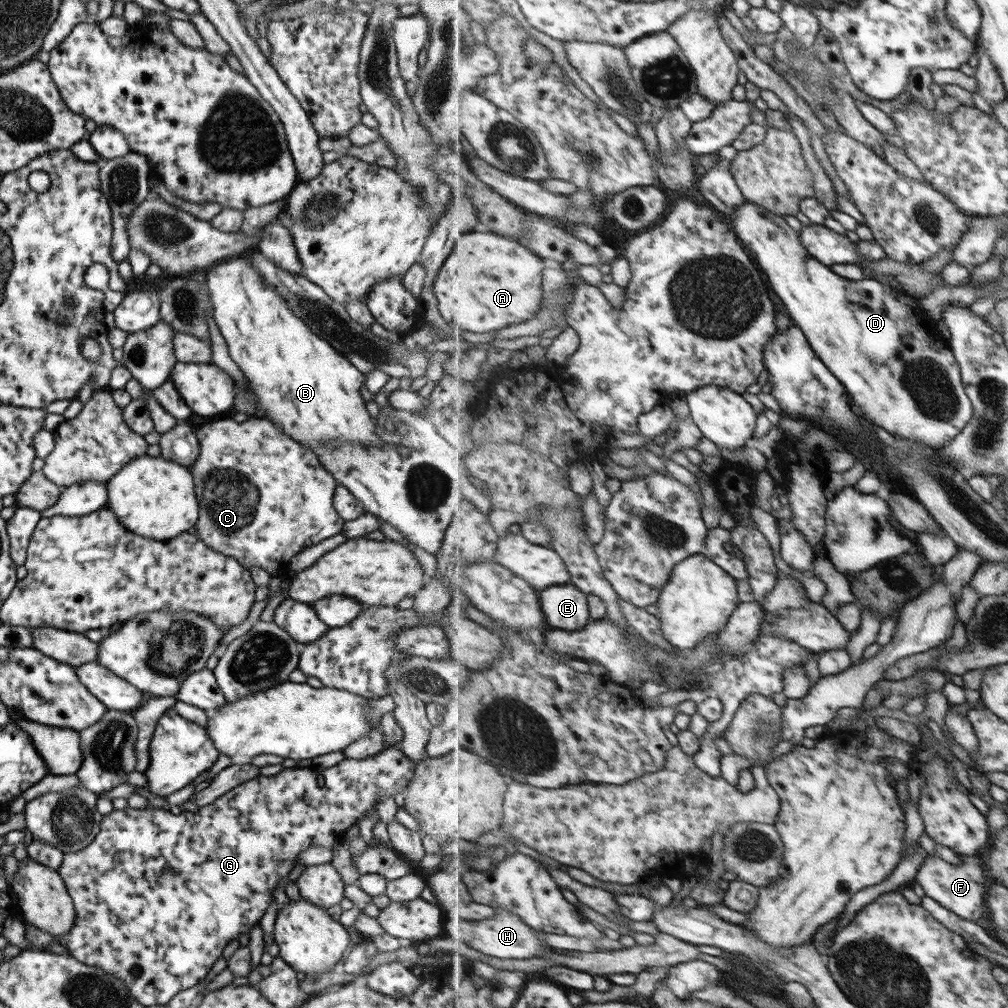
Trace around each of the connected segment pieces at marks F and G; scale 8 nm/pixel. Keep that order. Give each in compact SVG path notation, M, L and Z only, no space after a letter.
M981 854L957 855L962 861L958 865L946 862L935 855L927 855L917 870L915 880L919 882L927 897L931 897L933 901L956 913L959 917L975 923L982 922L986 918L991 919L989 906L985 900L991 882L986 859Z
M389 747L383 749L383 752L379 752L379 754L365 757L362 760L344 759L336 766L322 769L319 772L295 766L283 769L279 774L273 776L267 777L259 774L255 778L231 788L229 792L225 792L213 800L211 804L198 808L195 813L185 810L164 811L161 808L133 809L128 806L123 810L113 809L109 814L102 816L99 832L93 837L93 840L77 852L64 853L60 867L56 870L63 881L69 898L71 898L75 913L71 930L61 940L62 950L67 950L64 952L65 954L69 954L87 966L100 968L103 972L120 978L137 1004L145 1007L164 1005L180 990L191 988L198 981L201 981L217 958L222 956L225 945L232 940L237 940L239 934L247 935L250 928L258 924L259 919L271 903L272 893L279 880L295 875L294 864L304 848L314 844L330 850L340 836L354 826L363 815L367 815L367 812L376 812L376 804L381 797L392 798L393 795L404 790L407 783L413 779L415 766L416 762L405 757L399 749Z

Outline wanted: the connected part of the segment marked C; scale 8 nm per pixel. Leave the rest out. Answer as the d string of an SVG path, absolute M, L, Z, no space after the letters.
M260 415L249 416L245 422L241 422L240 424L234 422L233 419L220 418L216 422L209 422L197 427L194 430L194 435L197 437L198 455L192 462L193 466L189 466L195 494L199 498L197 500L197 504L199 504L198 519L194 525L195 530L197 530L196 536L209 549L235 559L237 564L240 564L243 568L247 569L248 566L254 564L259 568L263 568L269 574L274 572L274 570L285 567L291 561L291 558L295 554L303 551L303 549L317 544L325 538L335 536L342 530L344 520L332 507L332 494L337 485L336 480L321 466L315 452L285 436L278 428L275 428L273 424L269 423L269 421L262 419Z

